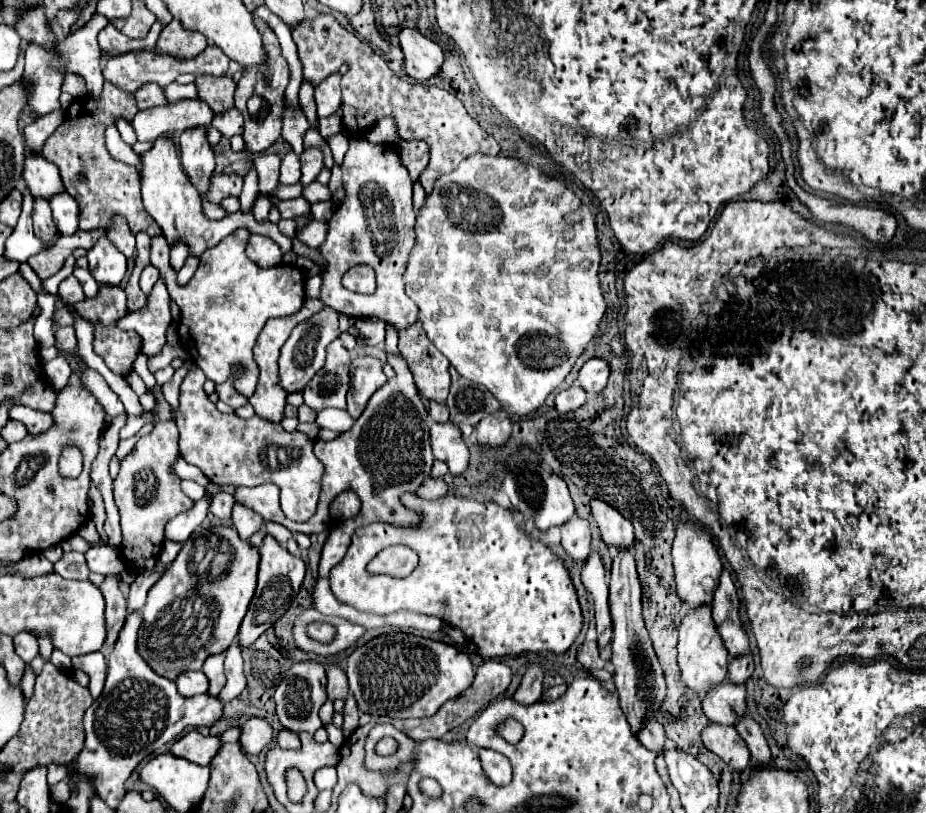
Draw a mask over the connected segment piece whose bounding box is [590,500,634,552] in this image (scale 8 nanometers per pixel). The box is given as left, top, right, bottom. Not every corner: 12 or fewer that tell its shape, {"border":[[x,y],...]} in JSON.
{"border":[[592,500],[604,544],[634,546],[632,524],[602,500]]}

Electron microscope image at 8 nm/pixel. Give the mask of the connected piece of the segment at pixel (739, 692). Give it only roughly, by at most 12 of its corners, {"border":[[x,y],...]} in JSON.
{"border":[[716,686],[702,698],[712,724],[736,726],[746,716],[742,686]]}

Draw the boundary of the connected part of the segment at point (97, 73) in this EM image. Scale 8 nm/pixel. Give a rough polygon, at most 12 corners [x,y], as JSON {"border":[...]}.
{"border":[[100,12],[66,36],[58,51],[68,72],[84,76],[92,100],[102,94],[102,64],[96,42],[108,24]]}

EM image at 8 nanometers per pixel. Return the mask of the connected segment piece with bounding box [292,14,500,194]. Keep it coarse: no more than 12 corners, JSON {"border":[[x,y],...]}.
{"border":[[334,16],[292,26],[304,82],[344,62],[342,128],[360,138],[392,118],[430,146],[434,182],[500,152],[454,94],[398,78]]}

